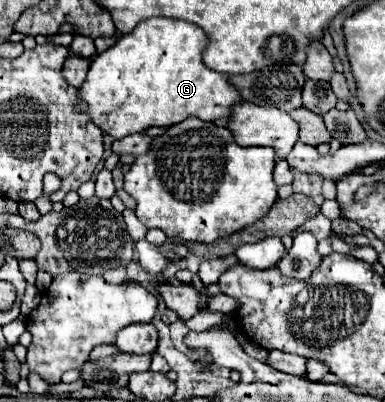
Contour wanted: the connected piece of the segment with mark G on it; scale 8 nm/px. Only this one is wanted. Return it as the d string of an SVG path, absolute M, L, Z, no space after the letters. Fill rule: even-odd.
M149 18L135 26L133 32L123 34L113 48L95 56L83 88L79 88L77 98L87 104L87 114L101 128L101 132L121 140L133 132L145 132L151 126L171 126L179 124L185 118L199 118L213 122L217 118L229 118L231 106L241 100L239 92L227 82L225 74L209 70L203 66L201 52L207 44L205 32L185 20L173 18Z

